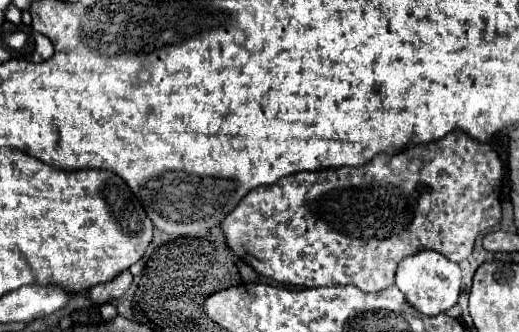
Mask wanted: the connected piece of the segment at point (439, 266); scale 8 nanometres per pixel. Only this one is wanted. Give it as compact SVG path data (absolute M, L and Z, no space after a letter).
M421 251L413 257L405 257L405 261L399 263L395 285L419 313L439 315L457 303L461 291L461 269L457 263L451 263L437 251Z

